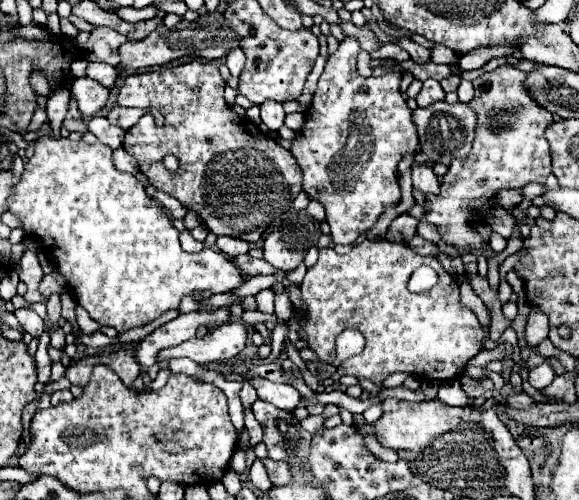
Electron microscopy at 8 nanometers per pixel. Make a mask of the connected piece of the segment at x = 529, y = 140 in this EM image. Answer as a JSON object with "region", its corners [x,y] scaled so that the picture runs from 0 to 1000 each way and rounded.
{"region":[[[867,128],[850,144],[836,144],[829,156],[822,156],[819,168],[819,200],[808,204],[812,216],[819,216],[822,224],[822,272],[815,284],[815,300],[801,320],[781,320],[767,364],[760,372],[760,388],[756,392],[736,392],[743,400],[743,408],[736,412],[736,444],[756,452],[763,480],[770,488],[781,488],[788,496],[832,496],[836,480],[815,460],[815,444],[826,440],[826,424],[819,420],[822,400],[843,400],[850,396],[860,380],[867,376],[902,376],[915,364],[926,368],[940,368],[943,352],[953,344],[953,312],[950,312],[950,292],[943,280],[943,256],[950,248],[957,248],[953,228],[936,216],[912,184],[912,176],[905,172],[908,160],[908,144],[881,132],[881,128]]]}

